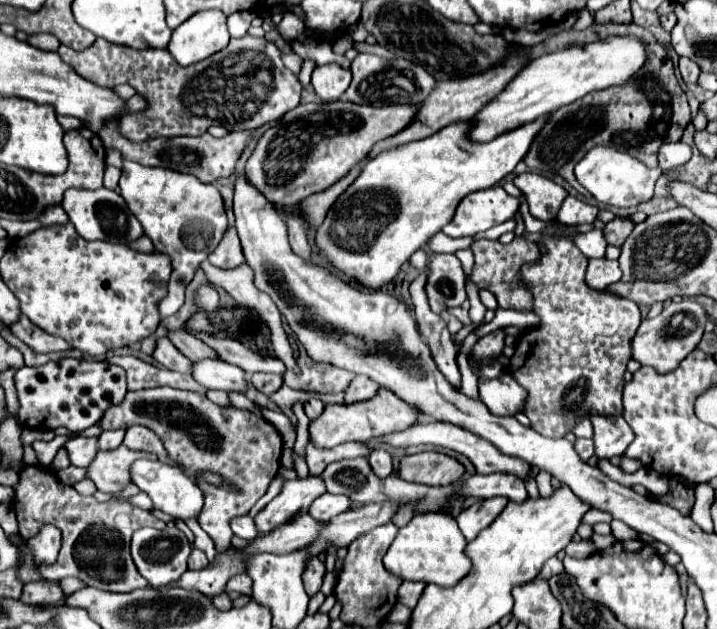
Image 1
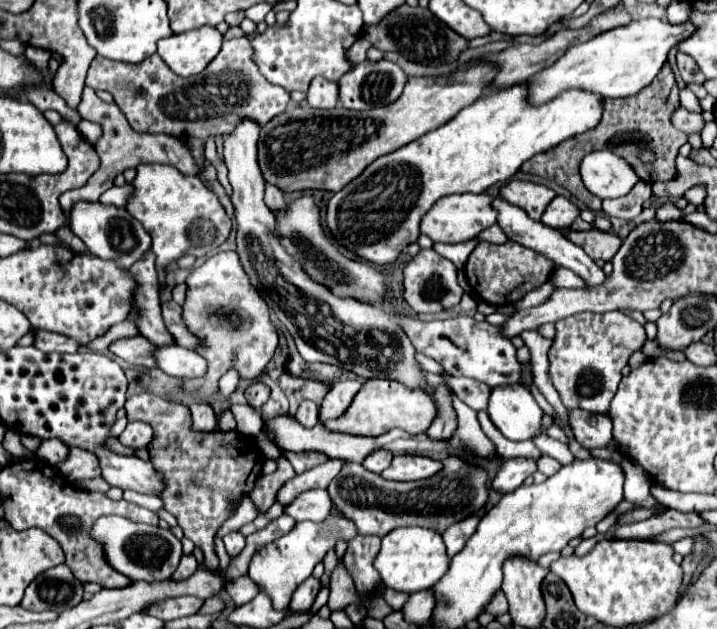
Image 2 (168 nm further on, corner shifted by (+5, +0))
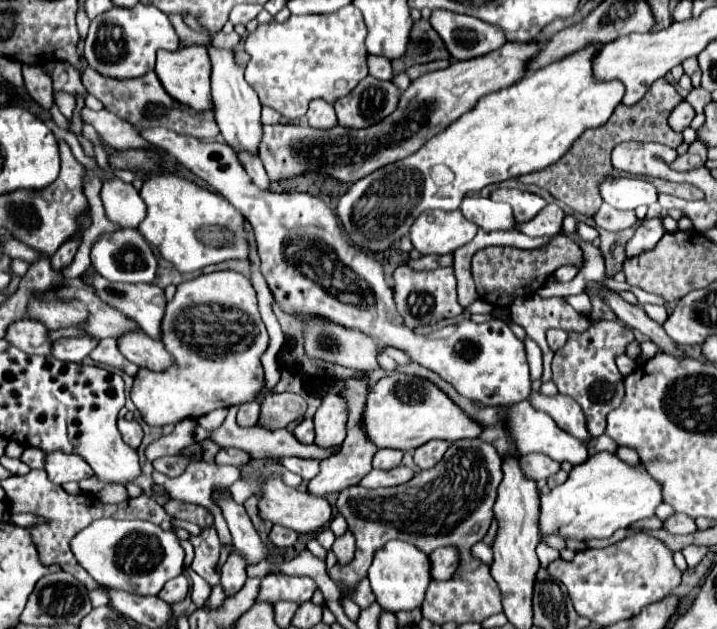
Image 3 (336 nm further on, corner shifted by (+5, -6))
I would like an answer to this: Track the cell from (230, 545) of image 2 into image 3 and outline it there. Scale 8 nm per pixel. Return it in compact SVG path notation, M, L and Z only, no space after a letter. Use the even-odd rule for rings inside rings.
M236 554L228 556L228 560L222 566L220 578L222 578L220 586L222 586L224 594L226 596L236 594L244 586L244 582L246 582L246 562L244 562L244 558L240 558Z

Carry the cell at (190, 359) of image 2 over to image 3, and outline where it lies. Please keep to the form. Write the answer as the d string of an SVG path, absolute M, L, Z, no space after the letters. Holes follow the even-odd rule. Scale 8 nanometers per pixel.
M126 330L116 338L118 350L134 364L150 370L166 370L172 364L172 356L160 346L160 340L148 338L142 330Z

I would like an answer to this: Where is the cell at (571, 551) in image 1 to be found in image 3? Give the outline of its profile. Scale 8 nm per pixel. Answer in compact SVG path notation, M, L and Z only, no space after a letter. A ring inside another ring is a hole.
M674 514L670 520L664 522L666 530L672 534L692 534L698 530L694 520L690 520L686 514Z

